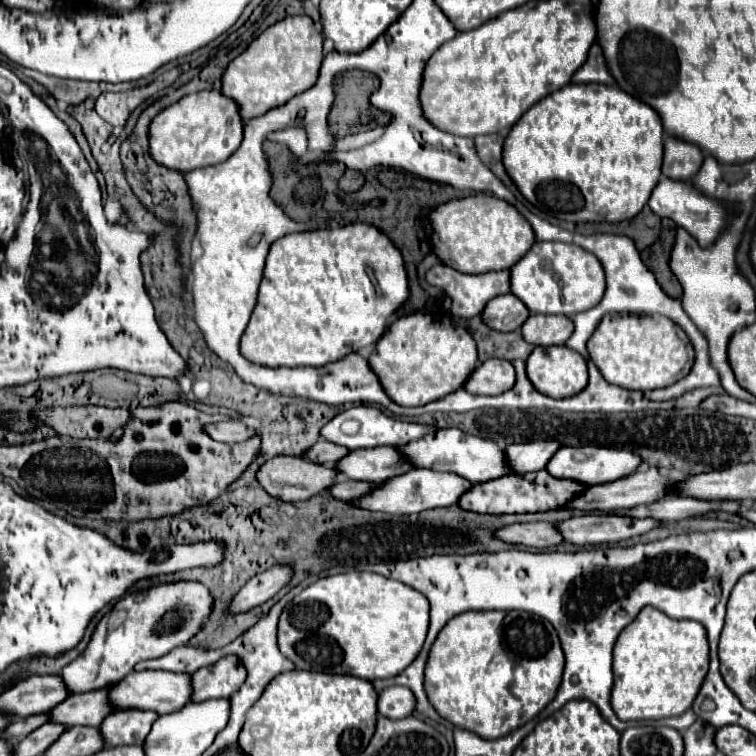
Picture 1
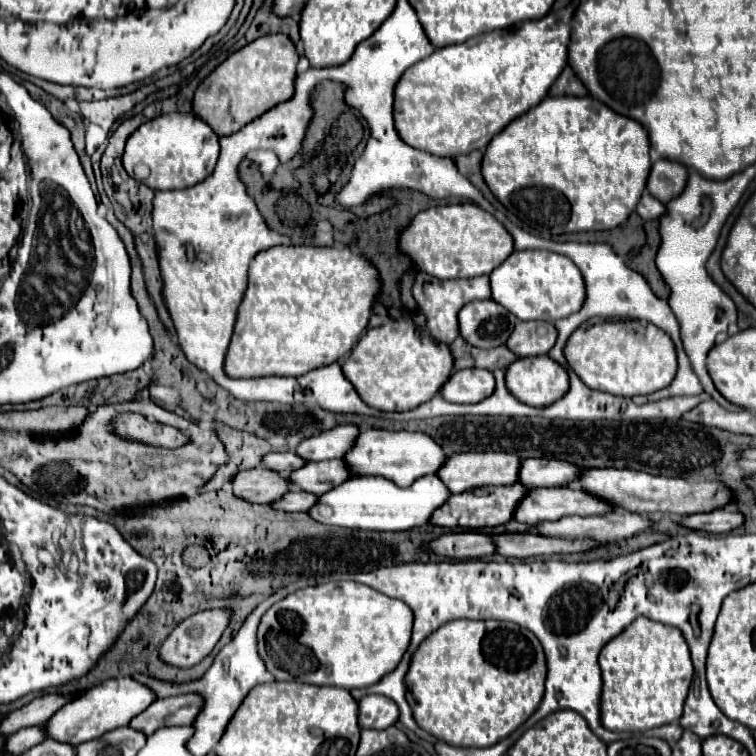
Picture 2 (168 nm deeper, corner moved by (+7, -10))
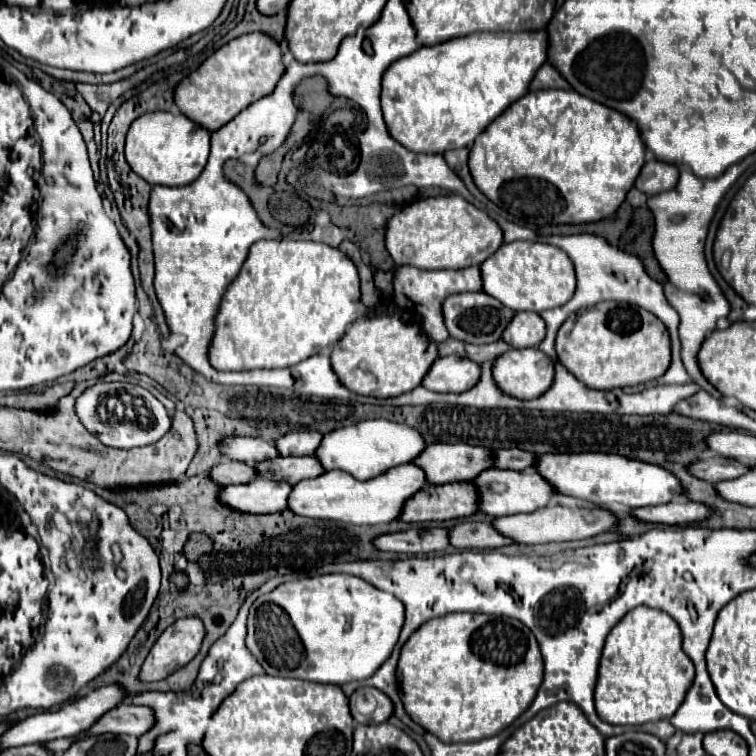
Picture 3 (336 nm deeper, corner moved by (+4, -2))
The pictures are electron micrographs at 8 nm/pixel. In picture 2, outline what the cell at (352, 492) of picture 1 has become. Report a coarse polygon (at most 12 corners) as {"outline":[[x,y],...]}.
{"outline":[[291,486],[271,508],[307,512],[315,502],[309,494]]}

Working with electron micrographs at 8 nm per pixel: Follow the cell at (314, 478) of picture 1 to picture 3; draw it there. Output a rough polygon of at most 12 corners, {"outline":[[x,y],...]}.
{"outline":[[228,460],[210,472],[220,486],[248,484],[258,476],[254,466]]}

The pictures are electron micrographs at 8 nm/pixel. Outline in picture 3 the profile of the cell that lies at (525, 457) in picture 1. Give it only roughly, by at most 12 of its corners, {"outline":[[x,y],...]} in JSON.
{"outline":[[428,444],[428,484],[472,482],[494,468],[486,446]]}

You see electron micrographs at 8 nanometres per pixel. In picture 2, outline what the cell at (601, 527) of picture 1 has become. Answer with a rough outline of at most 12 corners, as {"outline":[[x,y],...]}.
{"outline":[[533,532],[491,534],[505,558],[583,552],[597,542],[545,538]]}

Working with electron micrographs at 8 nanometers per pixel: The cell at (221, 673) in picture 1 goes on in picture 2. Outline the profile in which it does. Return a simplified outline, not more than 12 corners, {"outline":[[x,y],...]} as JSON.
{"outline":[[197,694],[155,700],[129,726],[149,736],[163,726],[193,724]]}

